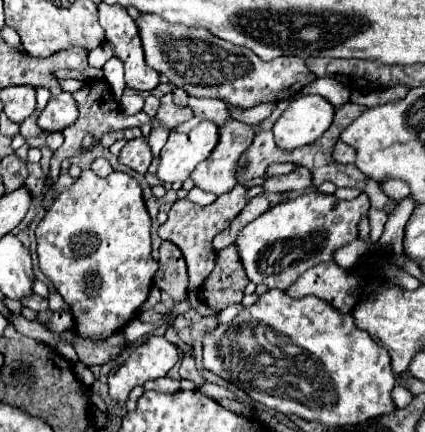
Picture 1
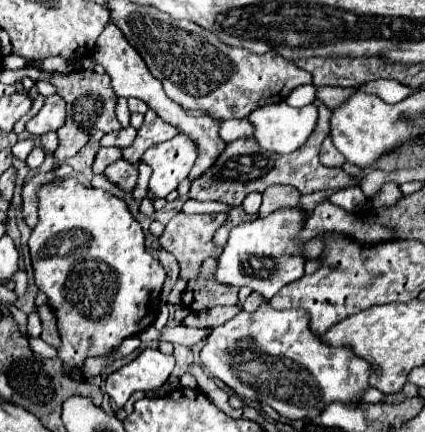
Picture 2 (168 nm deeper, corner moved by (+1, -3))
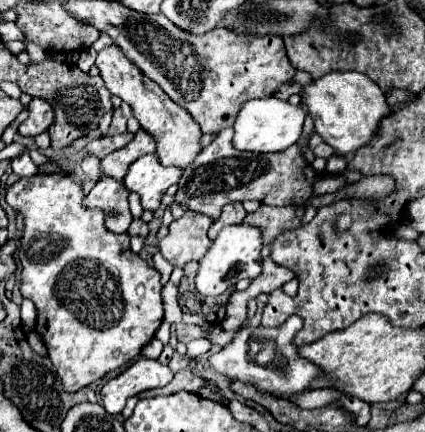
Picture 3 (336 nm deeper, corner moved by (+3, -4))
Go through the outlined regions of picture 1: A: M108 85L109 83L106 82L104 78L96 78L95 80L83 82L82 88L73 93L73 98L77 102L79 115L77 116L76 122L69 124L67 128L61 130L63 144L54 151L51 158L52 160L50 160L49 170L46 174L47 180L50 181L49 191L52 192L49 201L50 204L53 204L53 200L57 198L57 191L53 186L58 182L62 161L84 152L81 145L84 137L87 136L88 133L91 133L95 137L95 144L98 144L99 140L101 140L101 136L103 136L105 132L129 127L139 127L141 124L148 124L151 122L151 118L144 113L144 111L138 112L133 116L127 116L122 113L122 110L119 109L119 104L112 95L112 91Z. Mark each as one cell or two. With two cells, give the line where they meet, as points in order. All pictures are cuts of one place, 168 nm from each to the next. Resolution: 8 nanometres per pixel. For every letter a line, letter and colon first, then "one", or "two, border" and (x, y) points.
A: one

